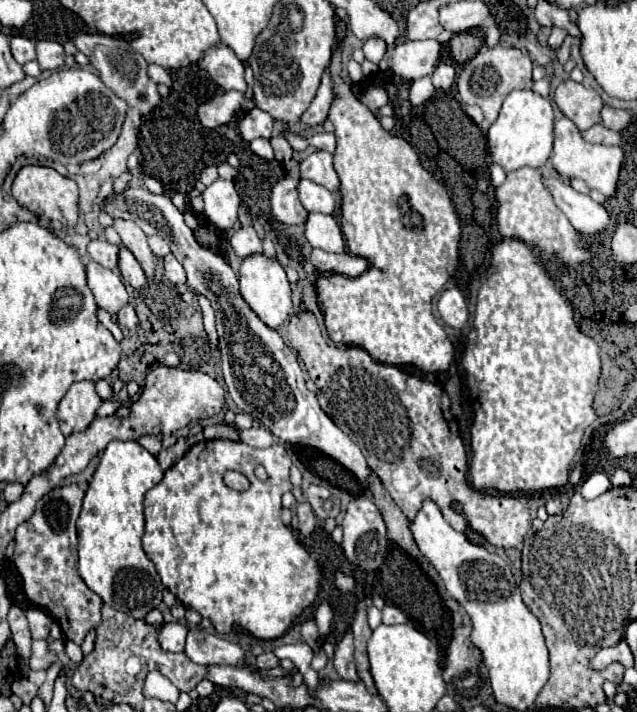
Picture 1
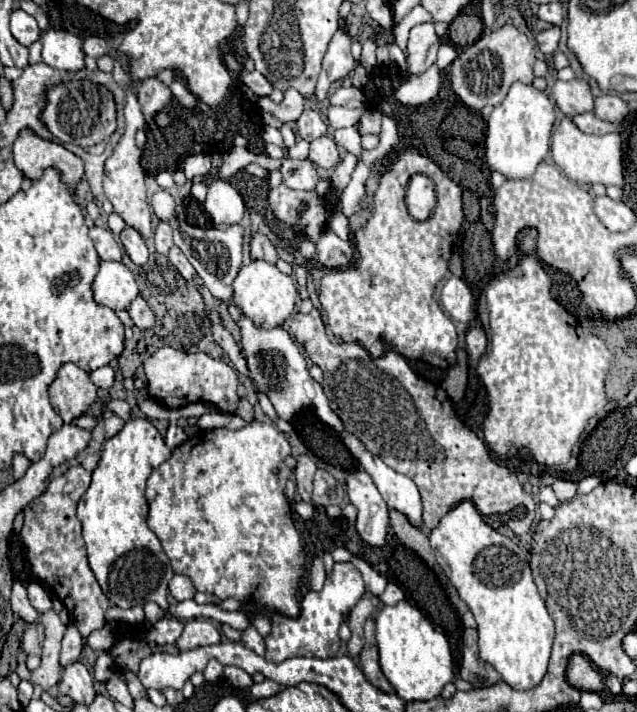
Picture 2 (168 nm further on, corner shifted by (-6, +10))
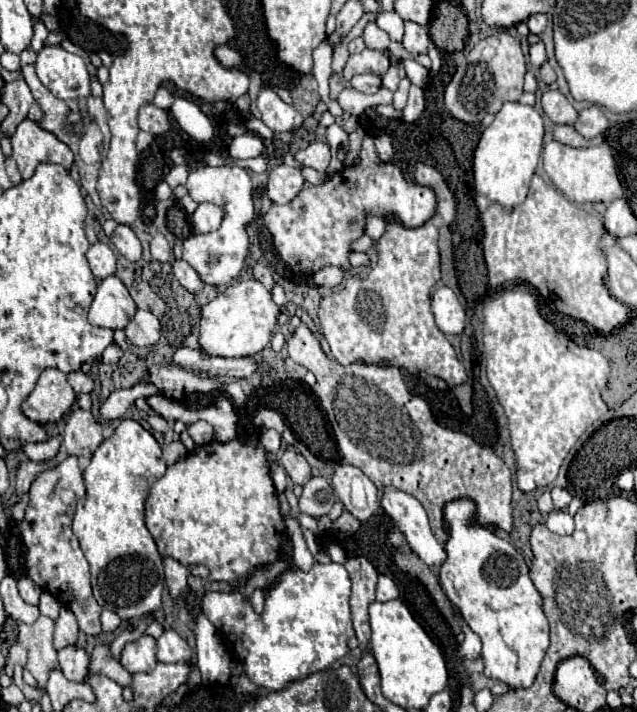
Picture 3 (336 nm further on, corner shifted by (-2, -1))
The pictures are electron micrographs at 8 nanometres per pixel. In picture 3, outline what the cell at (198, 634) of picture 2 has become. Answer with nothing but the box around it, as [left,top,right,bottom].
[156,629,192,663]

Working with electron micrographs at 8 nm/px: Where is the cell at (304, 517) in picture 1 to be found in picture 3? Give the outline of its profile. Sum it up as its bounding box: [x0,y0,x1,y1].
[280,449,310,485]

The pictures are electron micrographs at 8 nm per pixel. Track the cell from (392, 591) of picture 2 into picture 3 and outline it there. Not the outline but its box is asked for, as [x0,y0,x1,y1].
[376,575,398,601]

